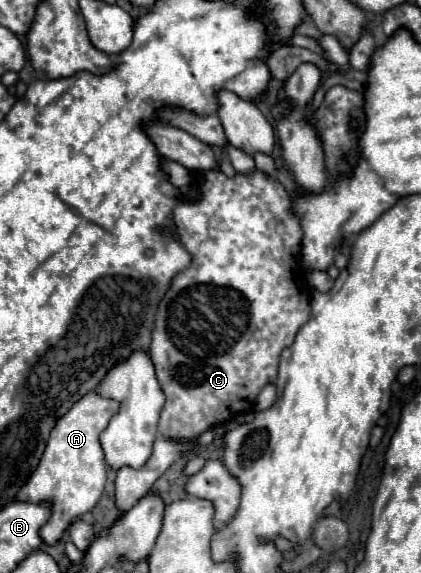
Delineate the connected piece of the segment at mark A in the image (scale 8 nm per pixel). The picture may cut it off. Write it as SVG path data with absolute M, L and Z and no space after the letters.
M96 392L86 394L86 398L78 400L66 416L62 416L46 444L42 462L18 492L18 500L46 504L52 502L52 518L40 530L40 536L46 544L54 544L60 540L62 532L82 514L90 512L100 500L106 484L106 464L104 454L100 450L98 436L108 426L110 418L118 412L120 404L116 400L104 398Z

